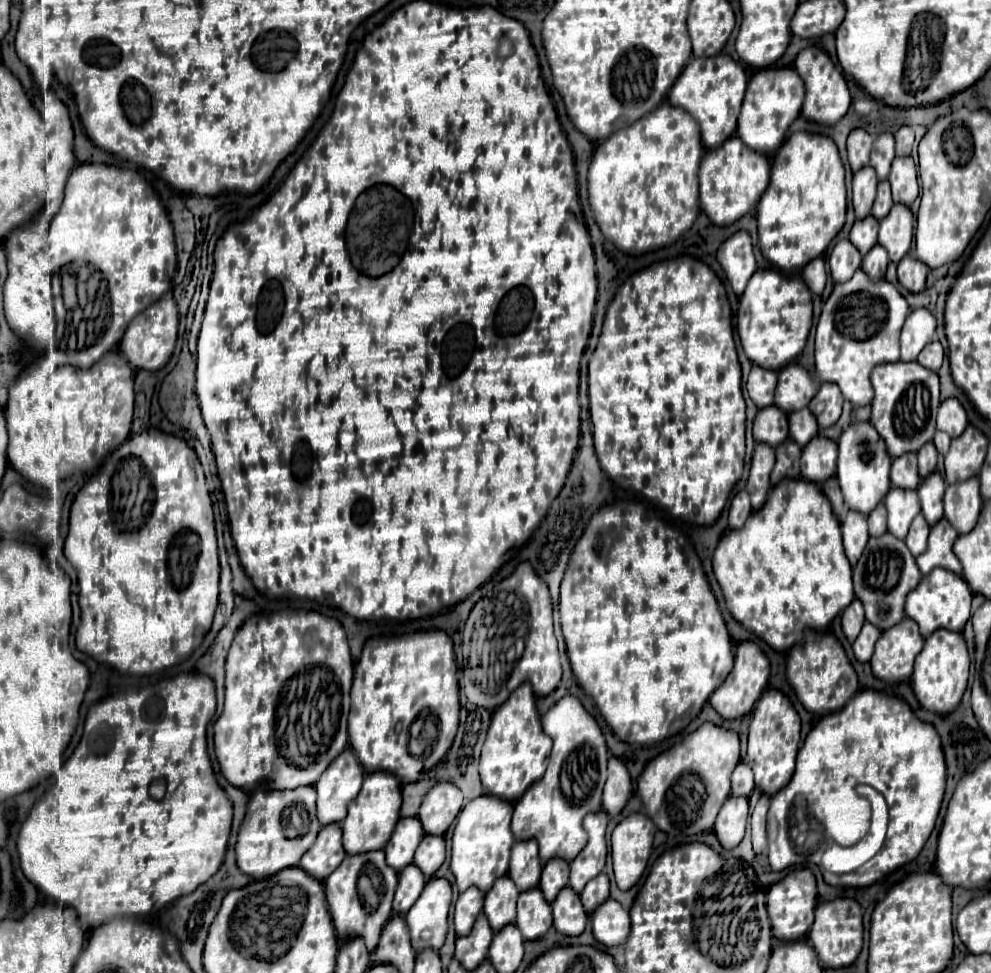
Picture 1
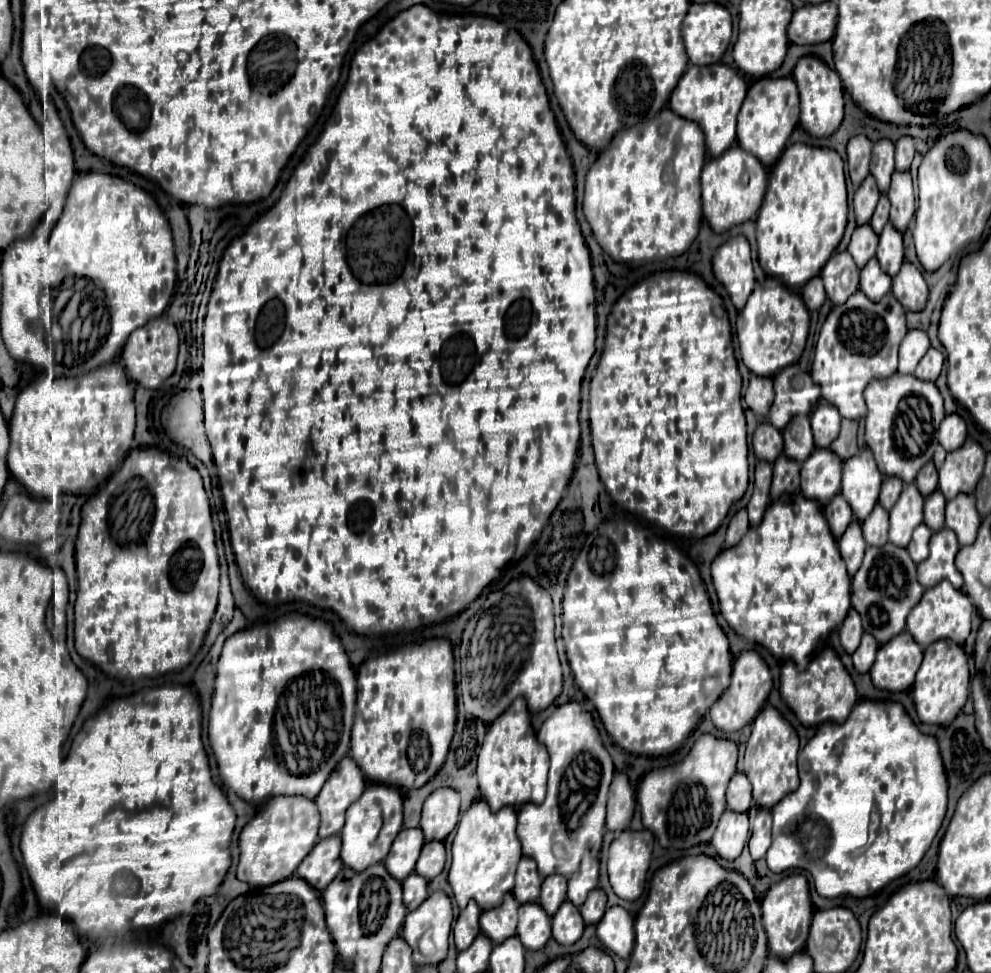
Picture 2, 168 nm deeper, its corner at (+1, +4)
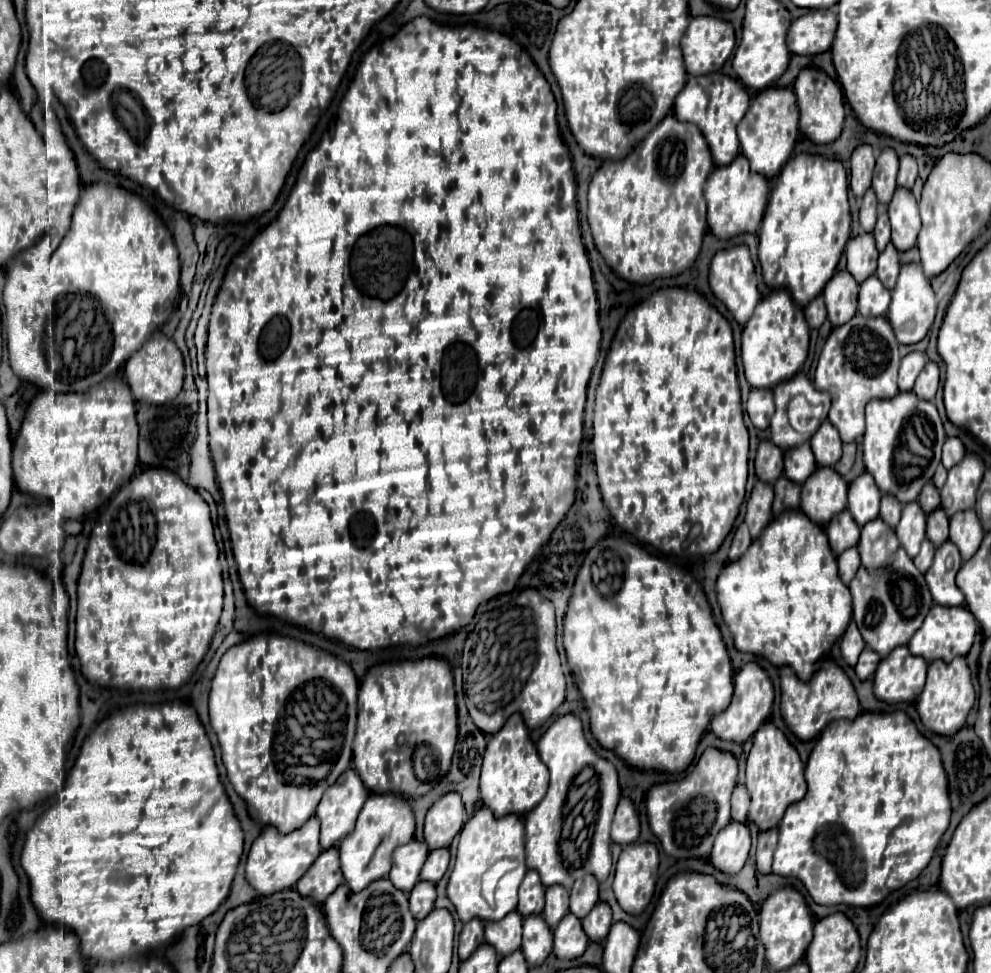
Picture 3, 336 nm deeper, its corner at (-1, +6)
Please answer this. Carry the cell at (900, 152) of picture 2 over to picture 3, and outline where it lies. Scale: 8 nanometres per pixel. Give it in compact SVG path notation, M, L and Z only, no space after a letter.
M902 156L900 158L900 172L898 172L898 186L912 190L916 178L918 178L916 160L912 156Z

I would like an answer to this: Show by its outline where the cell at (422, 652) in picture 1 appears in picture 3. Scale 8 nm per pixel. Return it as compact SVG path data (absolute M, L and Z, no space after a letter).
M442 658L380 664L368 670L362 684L358 690L358 726L352 758L354 770L360 774L364 786L374 794L400 792L404 798L414 798L422 784L412 768L412 754L418 744L432 748L440 778L448 772L452 762L458 738L458 716L450 666Z

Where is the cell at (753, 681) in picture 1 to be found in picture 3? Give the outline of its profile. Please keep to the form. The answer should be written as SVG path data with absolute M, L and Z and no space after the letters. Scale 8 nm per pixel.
M750 662L734 676L734 698L722 714L712 718L710 730L720 740L742 744L768 720L768 716L772 712L772 704L774 704L774 688L772 688L772 682L768 678L768 674L758 664Z

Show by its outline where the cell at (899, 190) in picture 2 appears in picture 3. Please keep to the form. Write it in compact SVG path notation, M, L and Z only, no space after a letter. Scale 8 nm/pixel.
M896 190L892 202L888 204L888 216L892 224L892 244L898 252L910 250L916 244L920 230L918 204L910 190Z

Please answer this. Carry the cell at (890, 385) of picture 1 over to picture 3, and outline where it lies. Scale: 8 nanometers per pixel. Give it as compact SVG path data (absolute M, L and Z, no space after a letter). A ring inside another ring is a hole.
M900 392L896 394L896 398L888 400L888 402L868 402L866 406L866 434L864 434L864 440L862 440L862 448L864 448L864 466L866 466L866 472L870 472L874 476L874 482L876 486L880 488L882 494L890 494L894 496L896 500L900 500L900 504L908 504L908 502L916 502L918 500L918 494L920 490L924 488L926 482L932 480L934 472L936 472L936 466L940 464L940 448L944 444L944 430L942 430L942 422L940 422L940 416L938 416L938 410L932 402L924 402L920 398L916 398L916 394L908 392ZM914 414L924 414L928 418L928 422L932 424L932 428L936 430L938 434L938 442L934 446L934 456L930 462L926 462L926 466L920 466L922 474L910 474L910 470L906 472L906 482L898 482L896 478L896 466L894 466L894 452L896 452L896 446L898 446L898 440L900 440L900 434L902 434L902 424L904 420L908 420L910 416Z

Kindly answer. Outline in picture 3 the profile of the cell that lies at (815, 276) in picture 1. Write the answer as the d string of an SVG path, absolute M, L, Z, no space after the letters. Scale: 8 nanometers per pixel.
M818 296L814 298L806 308L804 308L804 316L806 316L806 322L810 328L820 328L826 320L826 306L824 306L824 298Z

